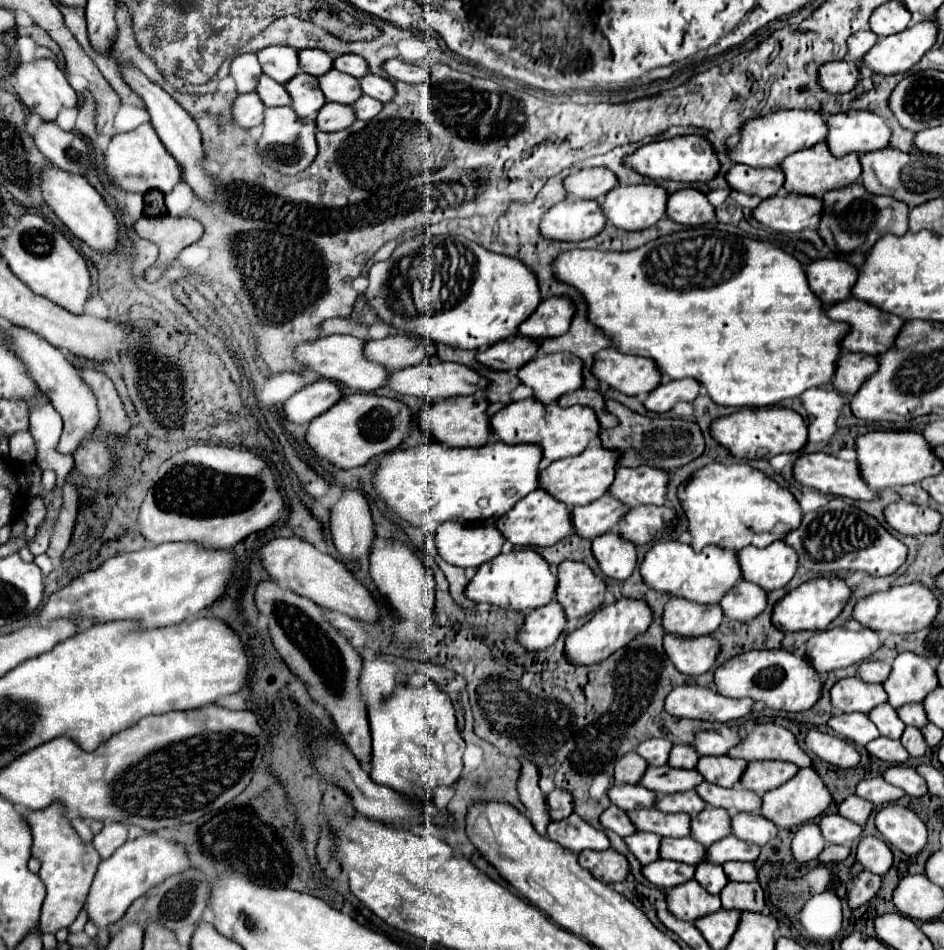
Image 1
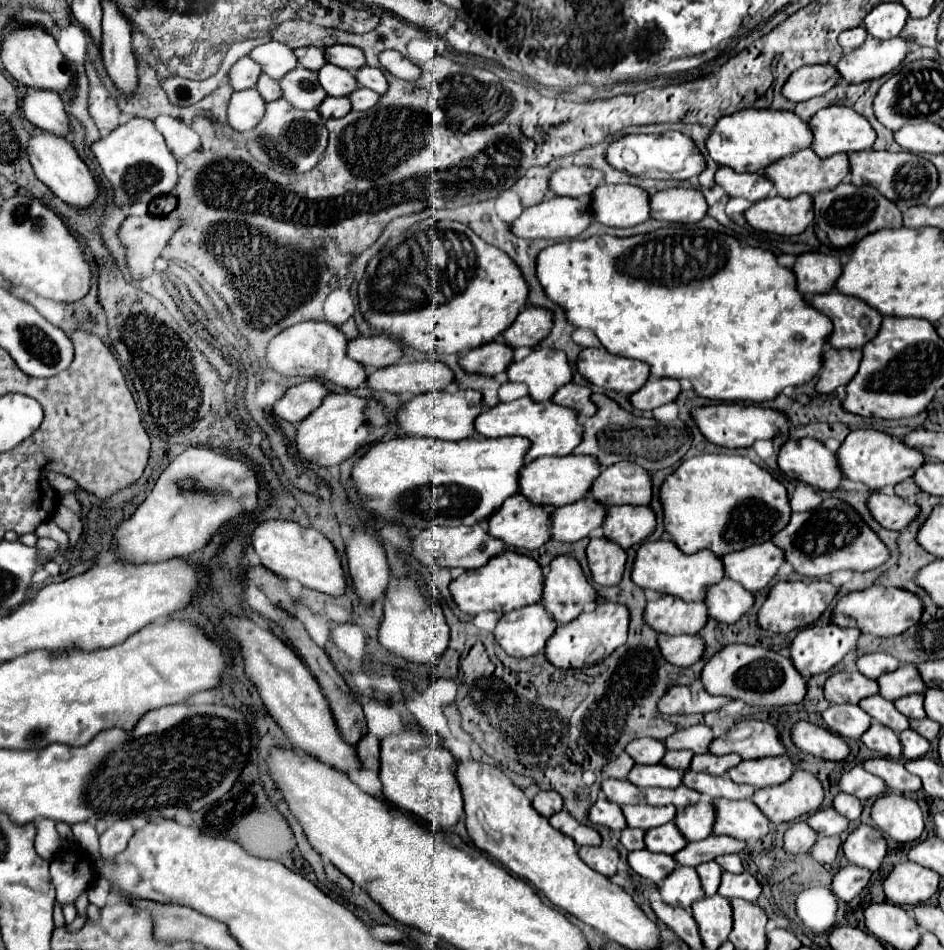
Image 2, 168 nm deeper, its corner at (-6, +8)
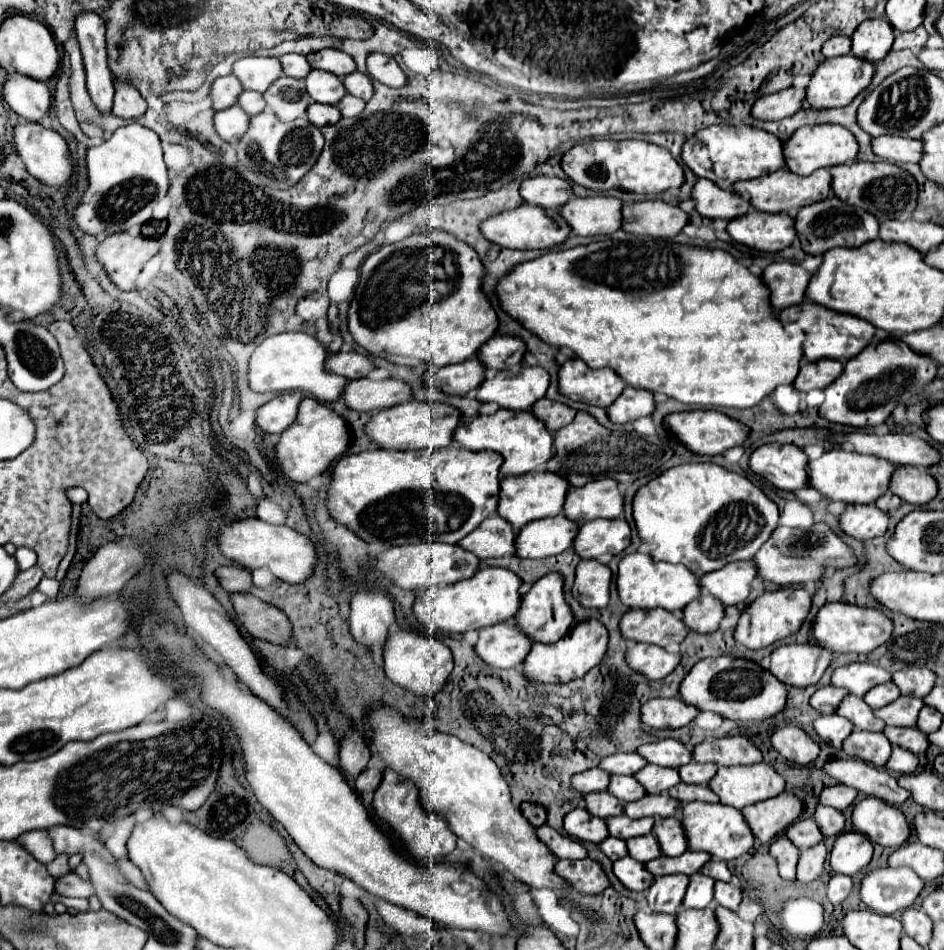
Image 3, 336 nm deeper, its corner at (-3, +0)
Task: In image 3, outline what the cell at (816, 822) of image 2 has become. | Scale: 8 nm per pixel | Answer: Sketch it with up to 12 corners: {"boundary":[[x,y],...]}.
{"boundary":[[812,818],[796,820],[786,828],[798,850],[824,840]]}

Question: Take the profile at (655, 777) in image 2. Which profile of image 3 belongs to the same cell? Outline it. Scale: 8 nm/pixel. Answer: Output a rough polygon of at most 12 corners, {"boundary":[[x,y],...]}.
{"boundary":[[610,776],[608,792],[622,802],[646,796],[632,776]]}

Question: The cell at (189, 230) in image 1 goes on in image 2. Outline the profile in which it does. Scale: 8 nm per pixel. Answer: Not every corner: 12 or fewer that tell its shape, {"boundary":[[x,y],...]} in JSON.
{"boundary":[[129,216],[121,226],[131,276],[153,262],[181,228],[173,216]]}

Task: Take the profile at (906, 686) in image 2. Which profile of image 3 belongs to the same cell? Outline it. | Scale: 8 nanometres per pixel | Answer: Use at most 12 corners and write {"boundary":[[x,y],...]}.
{"boundary":[[884,682],[864,696],[872,710],[900,696],[896,684]]}

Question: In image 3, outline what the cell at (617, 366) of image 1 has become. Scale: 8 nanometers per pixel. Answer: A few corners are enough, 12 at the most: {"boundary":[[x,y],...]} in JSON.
{"boundary":[[580,358],[558,370],[560,394],[610,406],[624,382],[610,368],[590,370]]}

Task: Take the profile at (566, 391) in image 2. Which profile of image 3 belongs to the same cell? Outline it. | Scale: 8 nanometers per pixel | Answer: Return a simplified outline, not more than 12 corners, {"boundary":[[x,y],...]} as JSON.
{"boundary":[[540,398],[530,412],[548,432],[574,420],[574,410]]}

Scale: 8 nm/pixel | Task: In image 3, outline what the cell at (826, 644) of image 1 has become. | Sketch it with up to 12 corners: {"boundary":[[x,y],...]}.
{"boundary":[[782,644],[768,672],[786,686],[816,684],[832,652]]}

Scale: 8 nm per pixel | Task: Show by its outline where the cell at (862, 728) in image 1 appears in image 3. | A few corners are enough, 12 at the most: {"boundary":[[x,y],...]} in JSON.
{"boundary":[[838,714],[820,716],[816,734],[840,750],[852,722]]}

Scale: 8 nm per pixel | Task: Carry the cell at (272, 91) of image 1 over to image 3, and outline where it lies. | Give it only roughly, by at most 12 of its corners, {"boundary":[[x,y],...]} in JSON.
{"boundary":[[244,90],[238,104],[248,116],[260,114],[266,106],[262,94]]}

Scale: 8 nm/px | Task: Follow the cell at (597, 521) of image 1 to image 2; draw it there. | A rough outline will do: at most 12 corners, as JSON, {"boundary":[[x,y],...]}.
{"boundary":[[591,496],[553,512],[553,540],[601,528],[607,508]]}

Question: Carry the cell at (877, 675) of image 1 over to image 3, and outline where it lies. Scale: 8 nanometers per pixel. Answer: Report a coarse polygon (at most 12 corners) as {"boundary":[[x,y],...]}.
{"boundary":[[848,664],[830,684],[862,698],[890,674],[874,664]]}

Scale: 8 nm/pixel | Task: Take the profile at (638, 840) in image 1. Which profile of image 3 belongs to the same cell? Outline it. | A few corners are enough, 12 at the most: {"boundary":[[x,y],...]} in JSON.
{"boundary":[[608,836],[598,844],[610,860],[628,856],[626,842]]}

